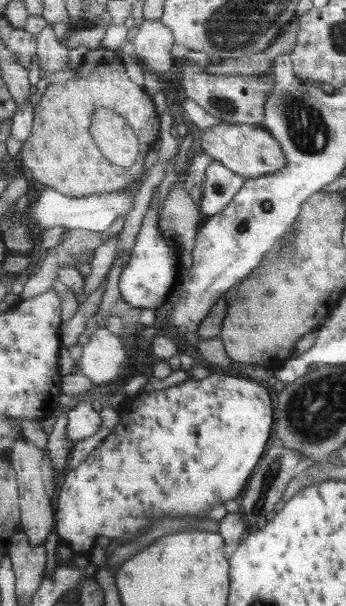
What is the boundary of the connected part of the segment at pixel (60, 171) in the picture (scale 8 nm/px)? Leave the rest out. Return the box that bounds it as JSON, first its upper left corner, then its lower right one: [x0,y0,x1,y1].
[19,50,161,197]

